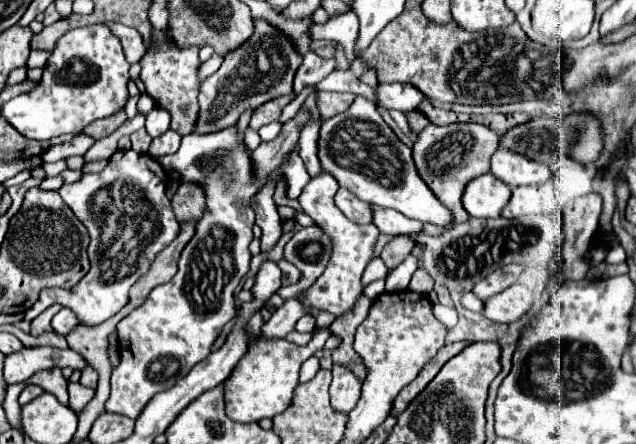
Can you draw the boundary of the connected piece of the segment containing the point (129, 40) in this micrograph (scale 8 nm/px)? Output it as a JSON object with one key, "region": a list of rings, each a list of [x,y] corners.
{"region":[[[103,22],[103,24],[105,24],[111,32],[115,32],[115,34],[119,36],[127,61],[129,63],[139,62],[146,52],[141,34],[139,34],[135,28],[129,28],[129,26],[119,24],[119,22]]]}

